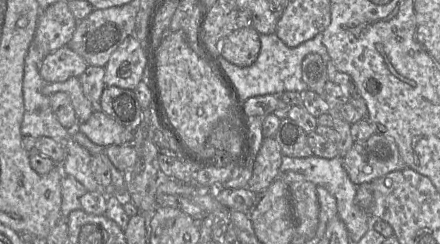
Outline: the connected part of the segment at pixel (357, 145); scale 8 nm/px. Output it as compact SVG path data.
M378 131L365 141L354 142L341 160L350 180L356 186L407 167L396 142Z

